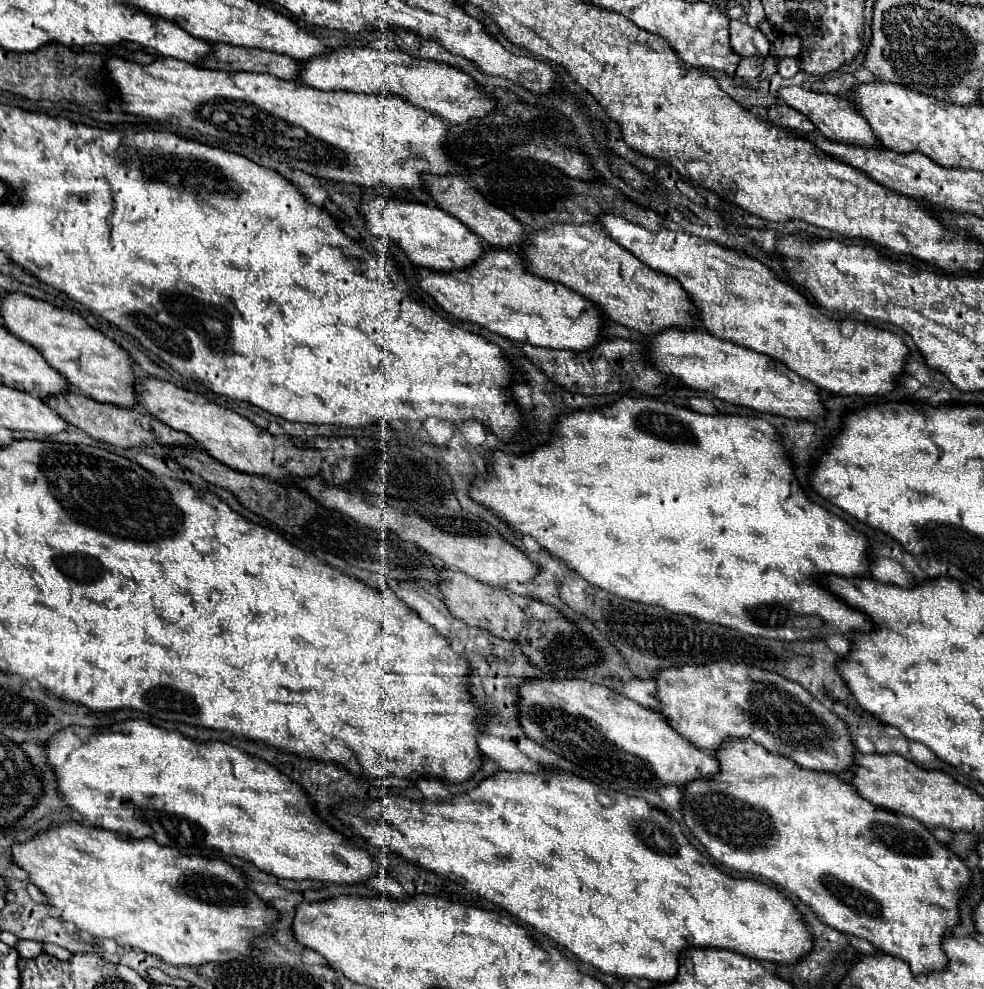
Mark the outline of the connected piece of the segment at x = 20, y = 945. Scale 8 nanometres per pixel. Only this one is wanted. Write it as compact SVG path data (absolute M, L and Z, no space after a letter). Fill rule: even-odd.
M19 940L15 949L23 959L31 959L44 952L42 943L34 940Z

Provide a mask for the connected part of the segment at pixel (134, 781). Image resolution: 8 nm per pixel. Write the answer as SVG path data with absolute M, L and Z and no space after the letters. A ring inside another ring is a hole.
M126 719L122 723L114 723L108 725L104 729L96 729L96 727L66 727L58 733L54 733L54 737L44 745L44 755L48 759L50 769L56 775L56 791L58 797L64 801L64 805L72 811L76 811L80 815L82 821L86 821L88 825L98 825L102 829L108 831L118 831L124 833L132 839L144 839L144 837L154 837L158 843L168 845L168 847L176 847L182 853L188 855L206 855L206 853L218 853L218 855L232 855L232 857L240 857L248 863L252 863L256 869L264 871L264 873L272 873L276 877L282 879L312 879L312 881L324 881L324 883L360 883L372 875L380 875L384 869L380 863L376 863L370 853L358 849L356 845L352 845L346 837L342 837L340 833L332 831L326 823L322 823L312 809L310 799L306 797L306 793L294 783L290 781L286 775L282 775L280 771L276 771L274 767L270 767L266 761L252 757L228 743L222 741L196 741L190 739L186 735L182 735L180 731L166 731L160 729L144 719Z

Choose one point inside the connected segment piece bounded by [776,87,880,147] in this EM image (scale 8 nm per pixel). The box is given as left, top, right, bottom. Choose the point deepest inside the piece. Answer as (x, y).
(834, 117)

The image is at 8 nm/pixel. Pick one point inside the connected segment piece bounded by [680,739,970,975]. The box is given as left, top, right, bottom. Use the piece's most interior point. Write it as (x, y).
(867, 872)

